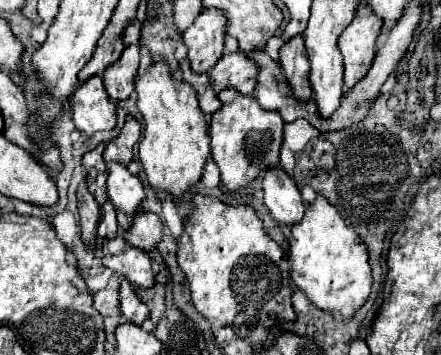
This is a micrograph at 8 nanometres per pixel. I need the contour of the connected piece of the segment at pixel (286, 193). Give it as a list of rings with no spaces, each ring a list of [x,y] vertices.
[[[281,166],[277,170],[267,170],[263,178],[265,204],[271,210],[271,216],[283,224],[297,224],[303,218],[305,206],[301,202],[299,188]]]

